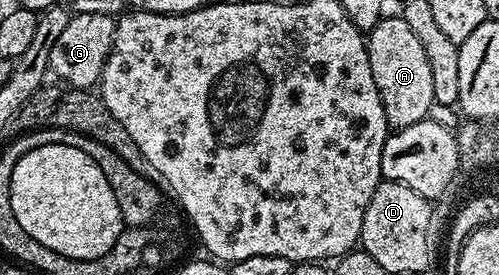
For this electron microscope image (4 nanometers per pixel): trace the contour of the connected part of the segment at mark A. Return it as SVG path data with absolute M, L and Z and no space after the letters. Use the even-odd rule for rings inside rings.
M383 16L366 38L368 60L372 64L372 80L380 92L387 127L391 131L403 130L417 122L427 121L430 109L436 103L432 92L432 71L428 65L428 56L424 56L424 47L412 33L412 28L401 16Z

